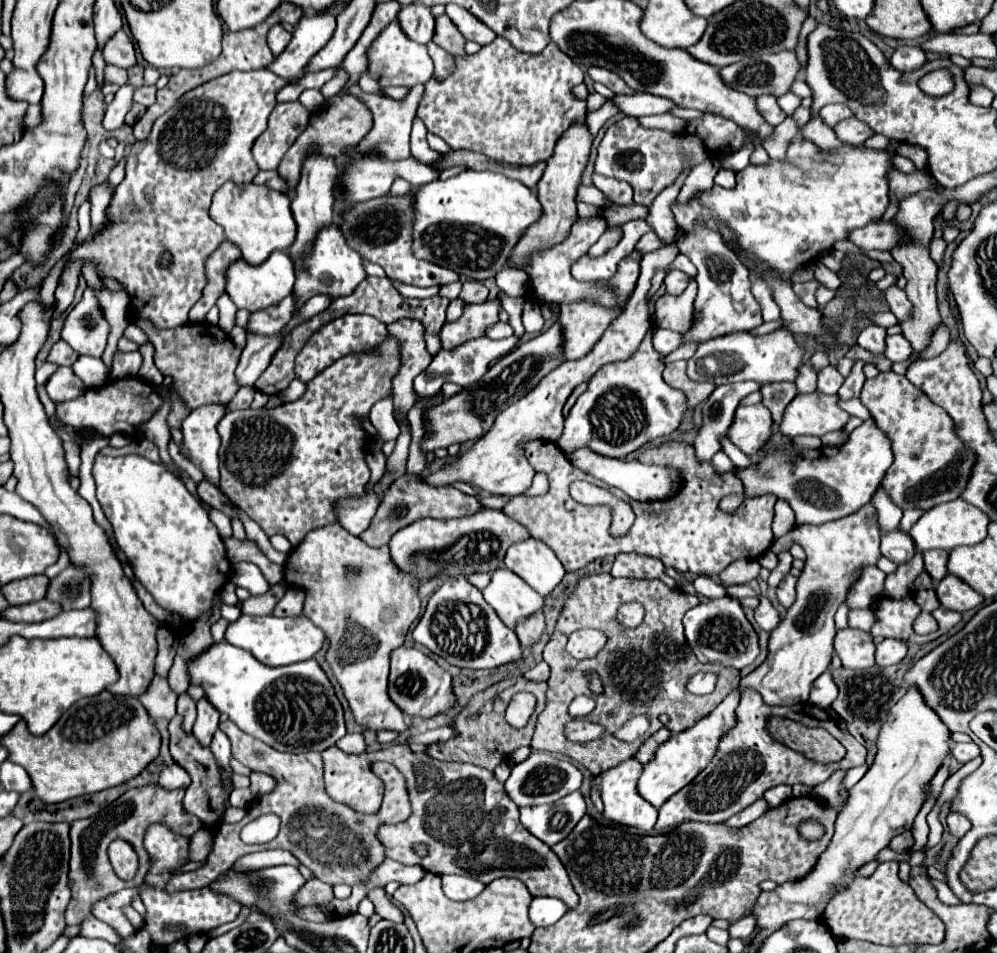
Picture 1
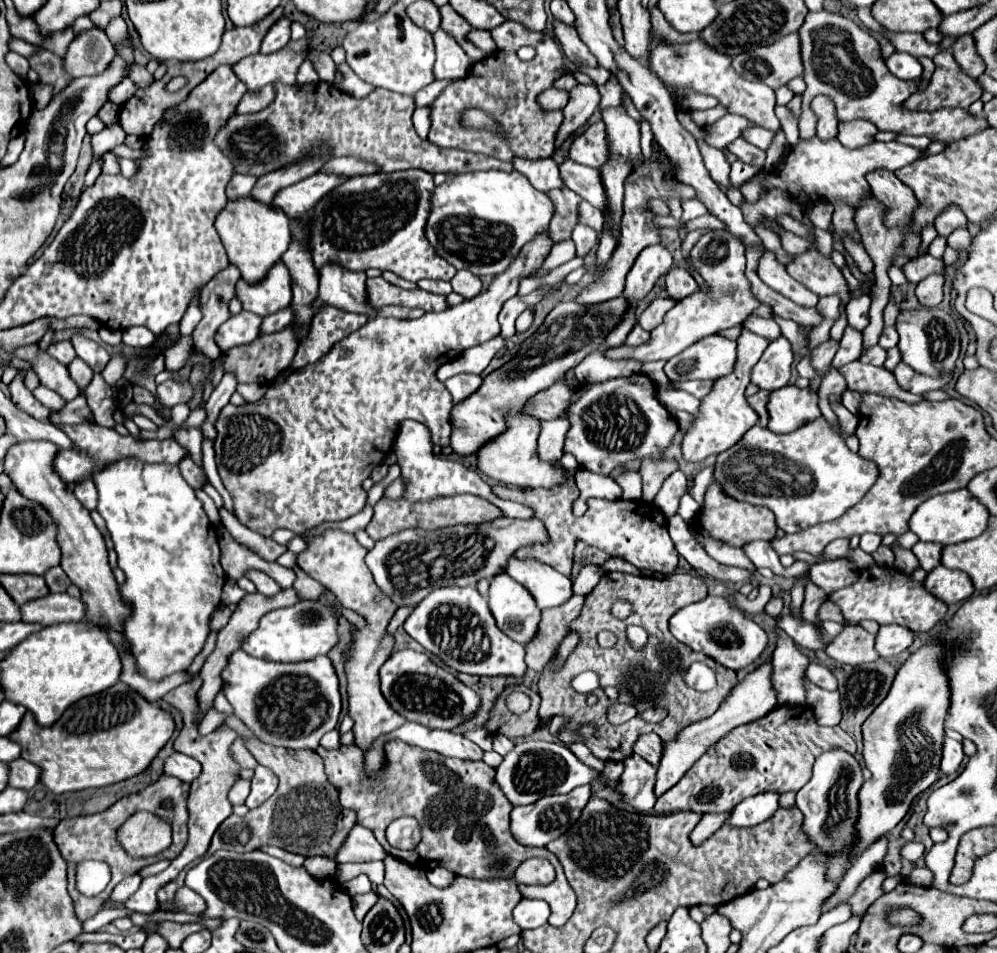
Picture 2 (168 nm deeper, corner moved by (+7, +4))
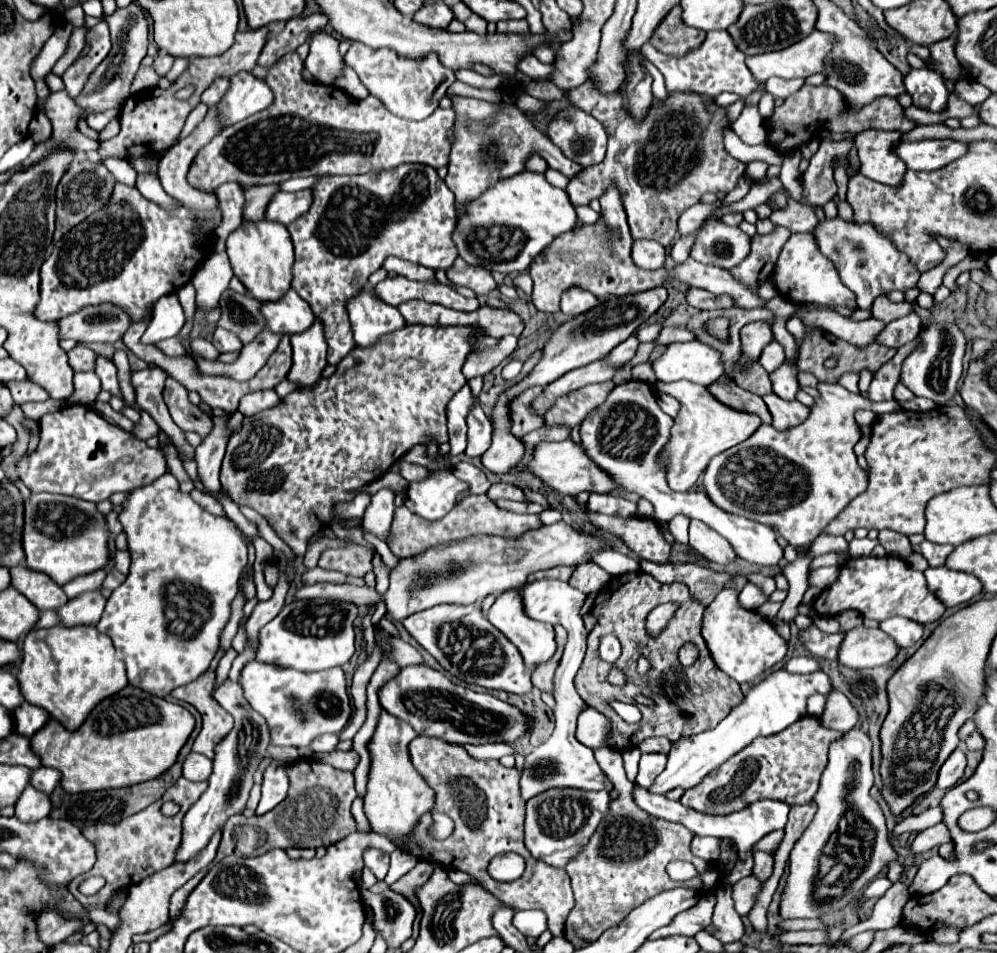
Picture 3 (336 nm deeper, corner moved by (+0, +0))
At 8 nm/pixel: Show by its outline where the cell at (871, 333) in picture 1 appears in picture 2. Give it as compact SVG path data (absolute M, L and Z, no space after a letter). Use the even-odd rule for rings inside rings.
M862 295L858 299L852 299L848 305L846 305L846 319L848 319L848 325L858 329L858 331L864 331L870 323L868 319L868 309L870 309L870 297L868 295Z

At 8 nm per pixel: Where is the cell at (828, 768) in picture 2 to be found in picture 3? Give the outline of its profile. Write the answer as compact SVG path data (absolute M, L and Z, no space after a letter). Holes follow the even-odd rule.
M857 727L831 743L829 765L813 797L819 805L817 815L789 855L789 877L779 901L783 919L823 919L841 911L897 857L887 841L885 815L869 795L873 787L871 747L869 735ZM821 863L827 871L819 871Z

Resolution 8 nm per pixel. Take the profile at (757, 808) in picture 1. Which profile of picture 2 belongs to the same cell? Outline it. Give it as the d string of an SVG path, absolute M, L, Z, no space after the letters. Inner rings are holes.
M718 813L718 815L704 815L702 821L696 825L696 829L692 831L692 843L700 845L704 839L708 839L714 831L718 831L718 827L722 827L726 823L730 813Z

